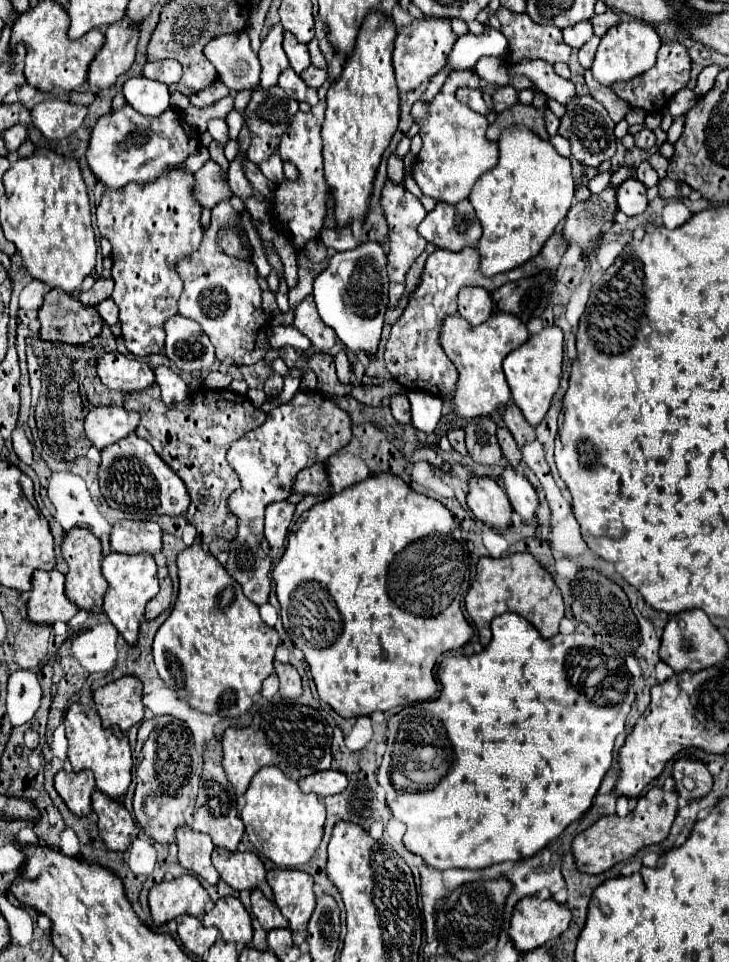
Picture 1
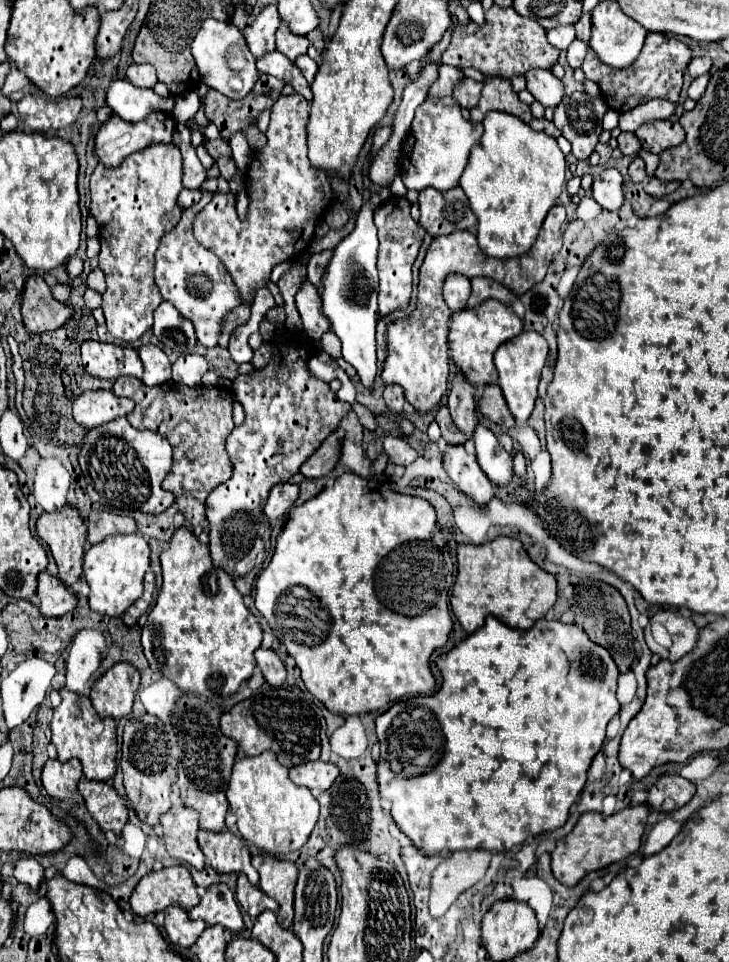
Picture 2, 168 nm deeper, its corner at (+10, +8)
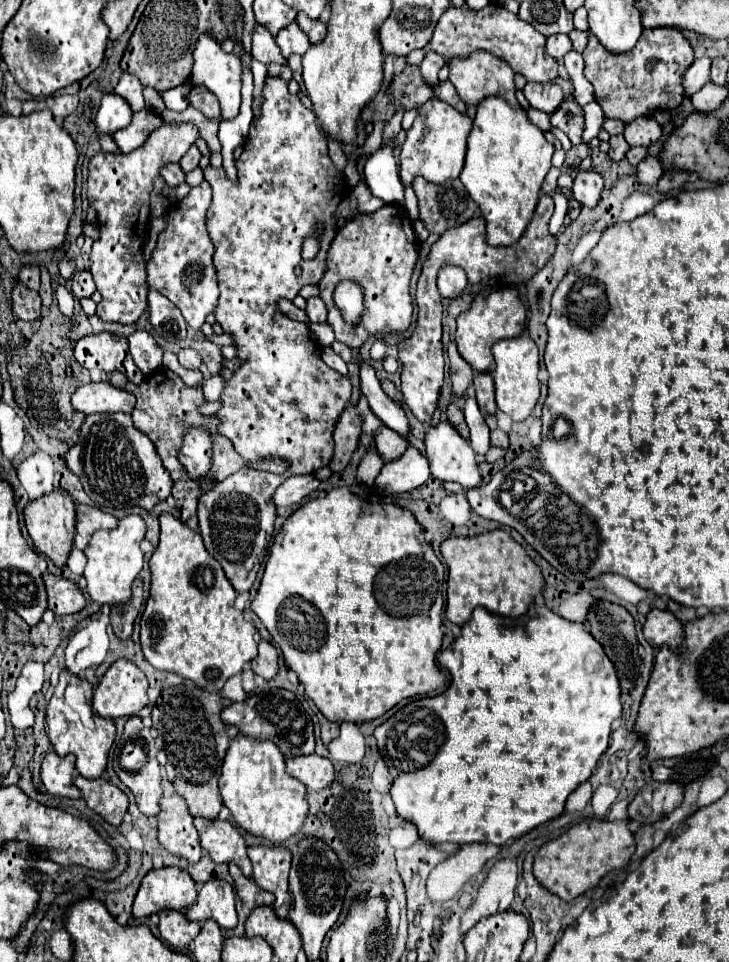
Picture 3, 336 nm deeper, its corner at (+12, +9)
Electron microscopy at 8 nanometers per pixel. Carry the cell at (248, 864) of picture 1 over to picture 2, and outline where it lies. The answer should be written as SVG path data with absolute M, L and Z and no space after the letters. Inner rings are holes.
M228 829L222 833L210 833L200 831L198 833L198 845L202 853L206 855L206 861L212 865L216 873L230 875L230 873L246 873L248 881L252 885L258 885L260 875L252 867L252 857L248 847L244 847L242 839L232 835Z

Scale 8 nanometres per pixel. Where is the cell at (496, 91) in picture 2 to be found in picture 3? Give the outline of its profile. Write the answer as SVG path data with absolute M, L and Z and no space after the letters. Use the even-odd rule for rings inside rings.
M474 52L474 54L466 56L466 58L450 58L448 68L450 68L450 82L454 84L458 96L466 104L476 106L486 96L502 96L504 100L508 100L508 104L512 108L520 108L520 104L518 104L518 100L514 96L514 92L516 92L516 88L514 88L514 72L504 60L500 60L500 58L496 58L496 56L488 54L488 52Z

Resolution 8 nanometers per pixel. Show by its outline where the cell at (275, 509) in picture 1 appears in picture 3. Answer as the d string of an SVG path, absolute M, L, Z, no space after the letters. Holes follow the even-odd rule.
M290 476L274 494L276 506L294 506L300 504L310 492L318 490L320 480L314 476Z

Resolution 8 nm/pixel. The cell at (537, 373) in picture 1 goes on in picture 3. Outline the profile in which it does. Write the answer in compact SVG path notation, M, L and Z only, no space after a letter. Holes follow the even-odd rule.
M518 336L510 340L498 340L492 346L496 368L494 368L494 388L496 388L496 406L500 412L508 414L514 422L526 420L538 398L540 398L540 382L538 382L538 348L530 336Z

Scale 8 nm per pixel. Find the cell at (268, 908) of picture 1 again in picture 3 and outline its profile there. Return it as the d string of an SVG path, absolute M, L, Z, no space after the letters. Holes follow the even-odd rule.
M232 862L230 864L230 876L234 878L234 888L236 888L236 894L240 896L242 904L246 908L256 908L256 906L270 906L274 902L274 896L266 890L262 890L252 878L246 878L240 868Z

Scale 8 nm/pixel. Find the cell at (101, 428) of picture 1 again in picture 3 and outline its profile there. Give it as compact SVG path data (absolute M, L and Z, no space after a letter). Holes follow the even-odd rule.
M90 382L80 386L72 396L72 406L84 414L130 412L136 404L134 394L114 388L110 382Z

